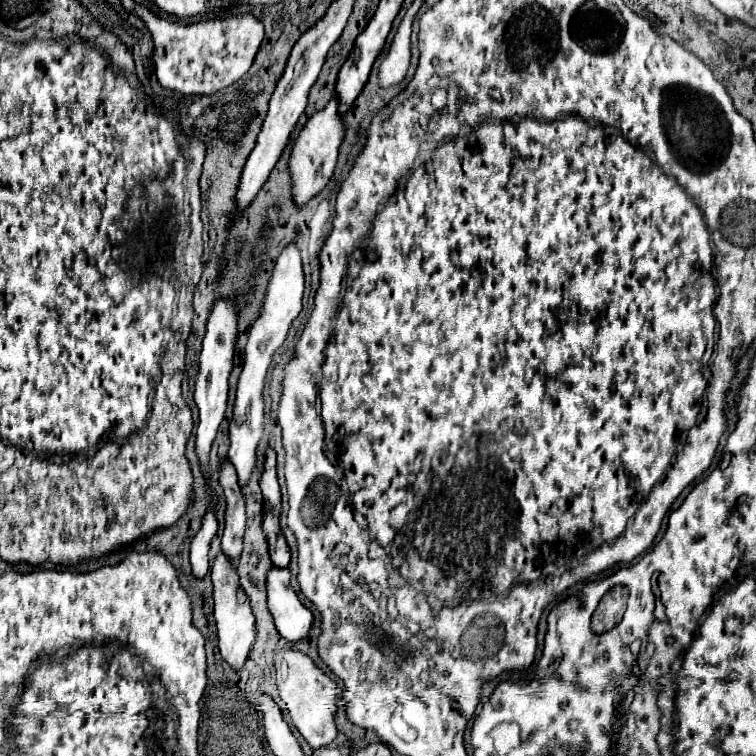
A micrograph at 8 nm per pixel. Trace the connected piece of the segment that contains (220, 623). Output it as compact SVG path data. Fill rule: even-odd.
M222 554L216 556L210 576L214 584L214 620L218 628L218 652L234 672L240 672L256 640L256 626L254 626L254 614L250 610L250 600L238 582L234 564Z

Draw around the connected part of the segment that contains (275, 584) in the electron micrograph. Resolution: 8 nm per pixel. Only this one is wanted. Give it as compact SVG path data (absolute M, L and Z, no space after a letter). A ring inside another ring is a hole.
M270 568L268 572L268 608L274 616L278 634L296 644L306 640L314 622L312 612L298 600L296 592L290 586L288 568Z

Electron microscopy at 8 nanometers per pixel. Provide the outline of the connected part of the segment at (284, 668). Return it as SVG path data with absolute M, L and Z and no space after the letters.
M292 648L278 650L274 660L276 660L278 692L290 712L294 726L304 736L304 740L308 742L310 748L318 750L318 748L330 746L338 736L338 728L336 728L334 720L338 714L338 698L340 698L342 690L306 654L298 652L298 650L292 650Z

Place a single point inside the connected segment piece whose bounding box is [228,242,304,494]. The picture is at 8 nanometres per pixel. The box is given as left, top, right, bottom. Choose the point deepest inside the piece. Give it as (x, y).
(283, 302)

